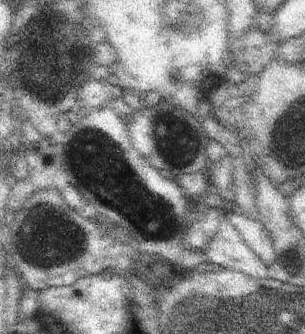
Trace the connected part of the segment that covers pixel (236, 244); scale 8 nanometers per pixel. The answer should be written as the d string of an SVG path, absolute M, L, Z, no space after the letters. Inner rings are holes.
M222 215L218 235L210 241L206 255L208 255L208 261L220 265L220 269L240 271L262 281L270 277L268 267L260 263L260 259L246 245L246 241L240 237L236 227L232 227L228 215Z

